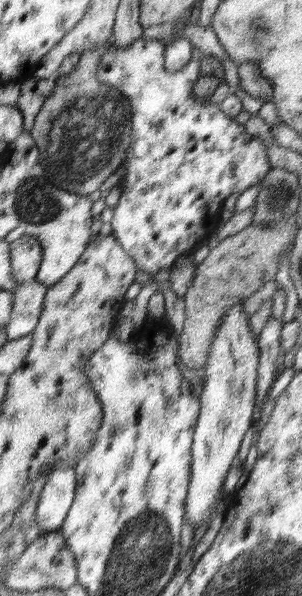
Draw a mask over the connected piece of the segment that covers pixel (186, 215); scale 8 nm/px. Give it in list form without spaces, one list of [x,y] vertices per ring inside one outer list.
[[[143,36],[125,47],[111,43],[97,70],[97,81],[124,93],[132,113],[131,143],[123,161],[127,174],[120,181],[122,194],[113,208],[112,234],[136,263],[137,269],[148,274],[171,268],[179,255],[200,247],[218,231],[224,199],[258,185],[272,168],[265,147],[246,133],[244,125],[224,114],[219,104],[210,103],[210,96],[198,99],[192,94],[201,77],[199,59],[202,54],[196,53],[183,69],[169,73],[164,68],[166,46],[157,38]]]

